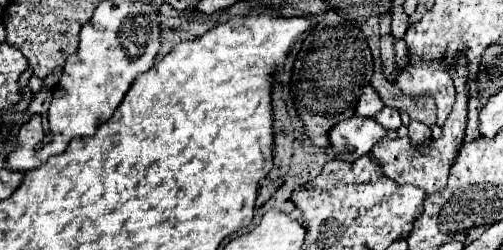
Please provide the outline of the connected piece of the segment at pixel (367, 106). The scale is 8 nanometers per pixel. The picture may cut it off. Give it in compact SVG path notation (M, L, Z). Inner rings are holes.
M367 86L359 98L355 114L357 116L375 116L381 108L383 108L383 102L381 102L377 90L373 90L373 86Z

